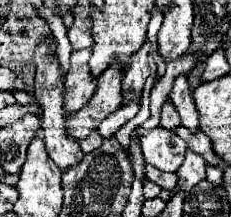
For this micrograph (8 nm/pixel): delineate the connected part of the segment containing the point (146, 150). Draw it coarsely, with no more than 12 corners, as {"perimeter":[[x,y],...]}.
{"perimeter":[[164,127],[140,137],[146,163],[176,171],[188,149]]}

